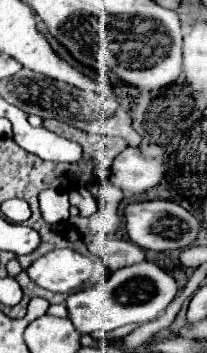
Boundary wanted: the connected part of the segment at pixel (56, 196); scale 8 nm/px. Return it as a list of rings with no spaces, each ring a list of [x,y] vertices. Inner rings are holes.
[[[48,189],[40,193],[40,213],[42,219],[46,223],[60,223],[60,221],[68,221],[68,195],[64,191],[56,191],[56,189]]]

